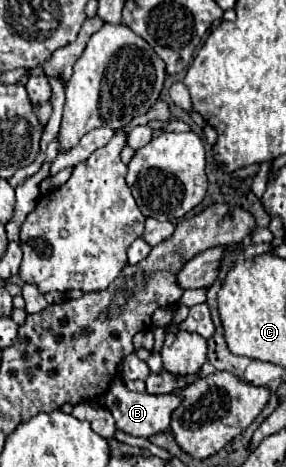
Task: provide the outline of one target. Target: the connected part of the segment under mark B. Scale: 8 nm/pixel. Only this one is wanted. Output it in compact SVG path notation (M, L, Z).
M119 377L113 381L113 385L105 395L105 405L113 413L117 429L133 437L151 437L155 433L167 431L171 413L179 407L179 403L181 403L181 397L177 395L149 395L149 393L129 391Z

